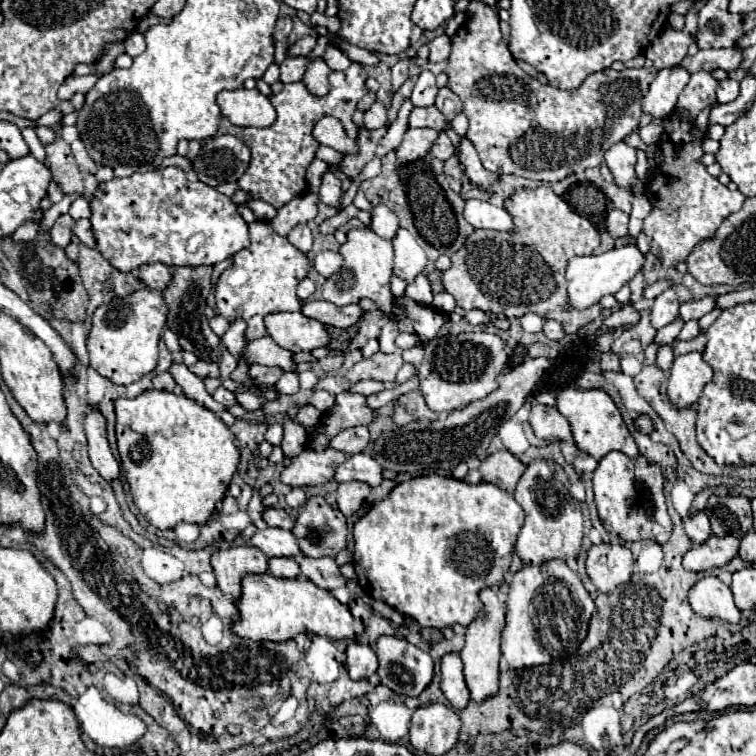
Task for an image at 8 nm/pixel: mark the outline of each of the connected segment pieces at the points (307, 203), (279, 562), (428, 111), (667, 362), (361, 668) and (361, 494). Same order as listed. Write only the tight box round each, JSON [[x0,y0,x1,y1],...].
[[269,192,319,236],[269,558,301,578],[409,106,449,132],[657,344,673,374],[345,640,377,680],[337,482,371,516]]

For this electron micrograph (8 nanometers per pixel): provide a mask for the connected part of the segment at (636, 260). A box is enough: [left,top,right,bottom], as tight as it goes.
[567,244,645,310]

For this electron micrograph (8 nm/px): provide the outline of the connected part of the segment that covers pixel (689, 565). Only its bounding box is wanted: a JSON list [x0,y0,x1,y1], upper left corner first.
[683,536,739,572]

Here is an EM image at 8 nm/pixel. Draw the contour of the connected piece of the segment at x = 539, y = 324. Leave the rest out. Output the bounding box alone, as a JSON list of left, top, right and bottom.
[521,314,543,332]

